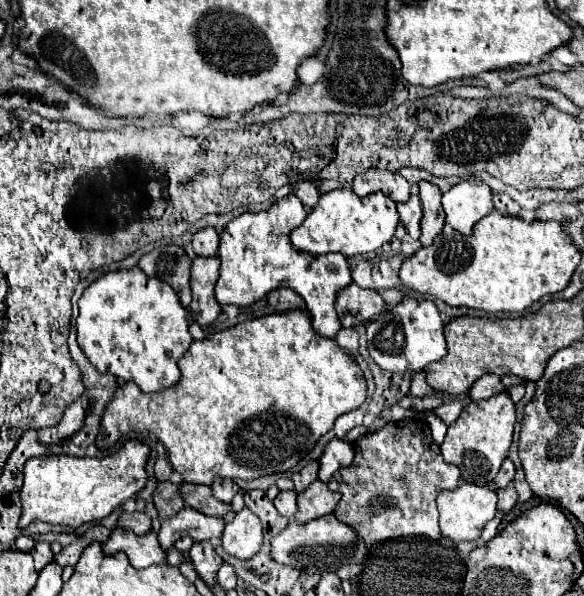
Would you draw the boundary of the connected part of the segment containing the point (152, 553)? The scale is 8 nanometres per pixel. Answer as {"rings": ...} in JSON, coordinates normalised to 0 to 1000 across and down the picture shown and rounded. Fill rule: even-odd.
{"rings":[[[192,889],[185,909],[178,913],[178,923],[216,926],[229,953],[284,946],[284,923],[271,913],[271,899],[264,889],[257,889],[250,899],[236,899],[223,889]]]}

